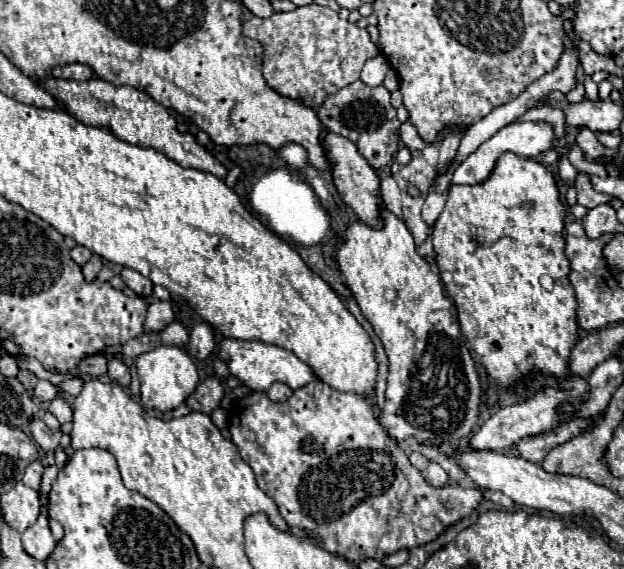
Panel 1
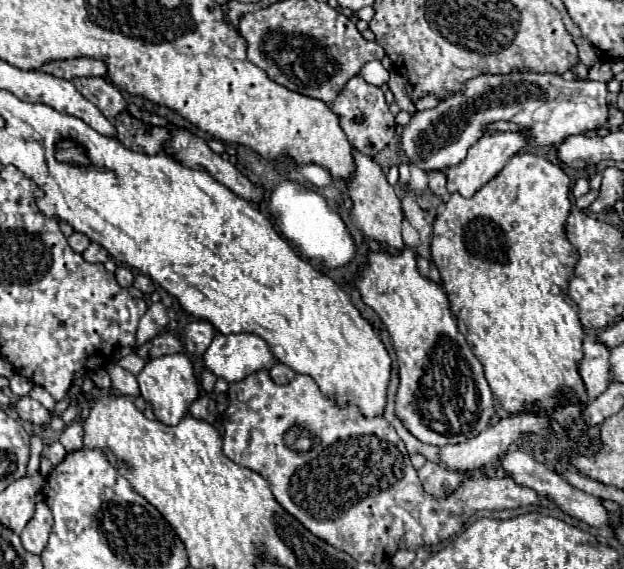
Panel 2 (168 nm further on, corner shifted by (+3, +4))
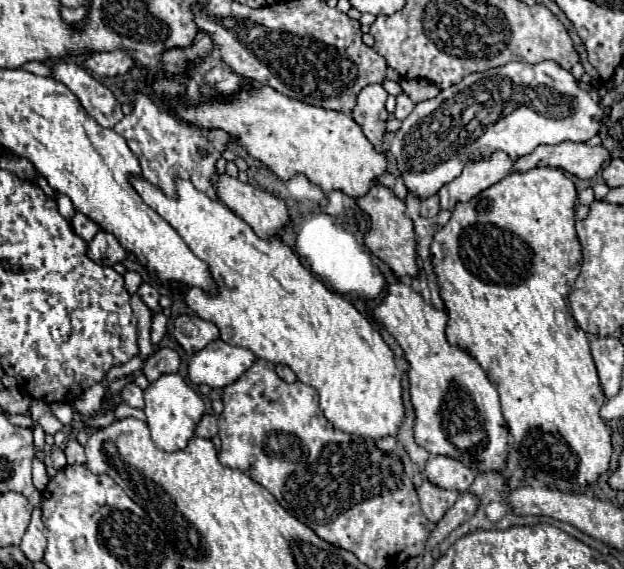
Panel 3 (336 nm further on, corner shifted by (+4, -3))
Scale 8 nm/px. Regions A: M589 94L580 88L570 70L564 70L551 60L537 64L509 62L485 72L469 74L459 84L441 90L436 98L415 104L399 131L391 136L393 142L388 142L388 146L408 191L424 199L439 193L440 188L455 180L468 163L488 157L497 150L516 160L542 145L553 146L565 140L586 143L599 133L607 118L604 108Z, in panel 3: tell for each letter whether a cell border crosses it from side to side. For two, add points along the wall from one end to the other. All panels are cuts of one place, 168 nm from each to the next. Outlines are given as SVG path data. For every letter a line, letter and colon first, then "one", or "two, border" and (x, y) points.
A: one

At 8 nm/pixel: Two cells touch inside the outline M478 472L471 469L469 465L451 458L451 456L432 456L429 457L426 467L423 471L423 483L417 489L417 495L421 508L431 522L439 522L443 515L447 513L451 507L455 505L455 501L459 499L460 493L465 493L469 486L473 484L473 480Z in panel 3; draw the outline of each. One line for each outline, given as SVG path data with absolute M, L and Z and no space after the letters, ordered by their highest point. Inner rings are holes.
M443 455L429 457L423 471L423 476L433 484L447 490L457 490L459 493L465 493L477 475L478 472L469 465Z
M424 477L423 483L416 491L425 516L434 523L443 518L447 510L455 505L460 495L457 490L447 490L433 484L427 477Z

